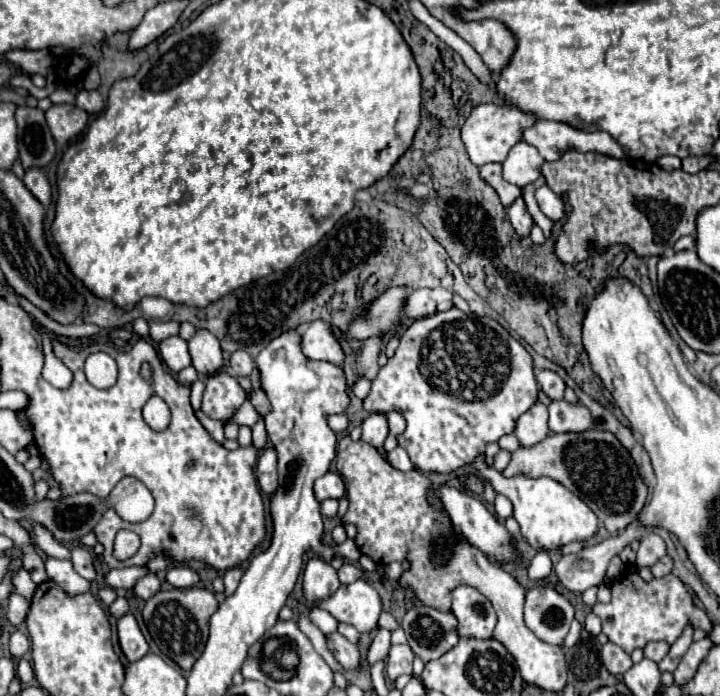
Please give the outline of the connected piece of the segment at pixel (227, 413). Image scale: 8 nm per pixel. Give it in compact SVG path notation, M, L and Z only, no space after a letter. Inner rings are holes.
M216 372L208 376L204 396L202 396L202 412L208 418L216 418L220 422L228 422L232 414L246 400L246 394L238 380L228 372Z

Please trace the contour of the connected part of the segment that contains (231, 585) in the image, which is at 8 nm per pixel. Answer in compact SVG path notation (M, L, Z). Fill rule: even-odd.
M240 568L226 570L226 574L224 574L224 596L232 596L234 594L240 578L242 578L242 570Z

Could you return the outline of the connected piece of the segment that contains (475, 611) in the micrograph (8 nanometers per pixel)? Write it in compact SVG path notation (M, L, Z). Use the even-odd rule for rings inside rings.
M458 586L452 592L452 612L458 618L458 634L466 638L490 638L496 626L496 612L488 598L476 588Z

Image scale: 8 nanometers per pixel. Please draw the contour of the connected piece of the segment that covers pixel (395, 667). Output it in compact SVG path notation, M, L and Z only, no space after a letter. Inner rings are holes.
M396 644L390 648L386 658L386 674L390 680L396 680L402 674L412 674L412 660L414 652L406 644Z

